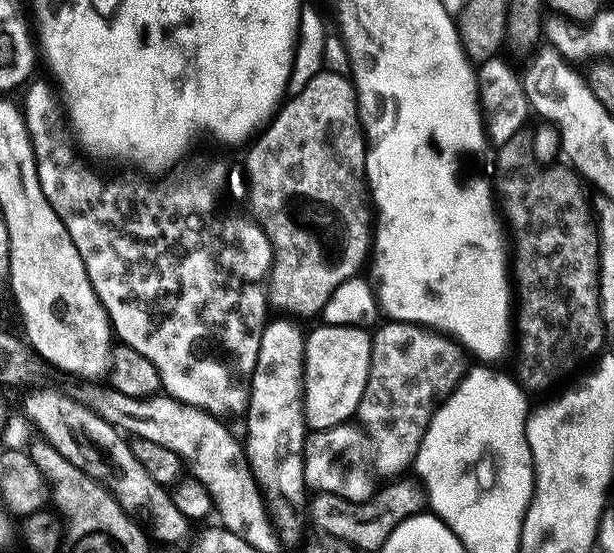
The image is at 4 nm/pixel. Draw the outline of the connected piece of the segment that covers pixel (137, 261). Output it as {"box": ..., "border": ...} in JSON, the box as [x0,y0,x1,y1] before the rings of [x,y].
{"box":[21,80,275,419],"border":[[[32,80],[26,86],[27,94],[24,95],[23,101],[21,100],[21,110],[24,123],[27,124],[29,131],[31,149],[35,152],[37,179],[41,183],[41,191],[45,191],[45,199],[49,199],[53,211],[57,211],[61,223],[65,223],[65,231],[69,231],[69,239],[73,239],[73,247],[77,247],[77,251],[81,251],[81,259],[85,263],[89,283],[93,283],[93,291],[105,307],[114,336],[133,351],[141,351],[141,355],[145,355],[145,359],[149,359],[149,363],[153,363],[153,367],[157,367],[161,389],[166,396],[173,397],[183,405],[191,405],[201,412],[209,413],[220,419],[228,419],[227,417],[233,416],[234,413],[246,414],[251,399],[251,376],[255,374],[257,355],[261,351],[261,335],[269,320],[269,314],[267,314],[269,278],[275,260],[275,252],[271,250],[271,244],[265,231],[255,221],[248,202],[244,200],[245,185],[240,174],[238,177],[237,174],[231,173],[231,165],[223,157],[195,157],[192,161],[185,162],[184,165],[176,164],[174,168],[167,171],[172,171],[172,173],[167,173],[164,177],[157,178],[156,181],[150,181],[147,177],[130,177],[127,173],[121,174],[120,177],[102,177],[75,150],[77,141],[69,128],[69,121],[65,116],[65,109],[61,104],[61,97],[56,86],[54,85],[54,89],[47,81],[34,81]]]}

